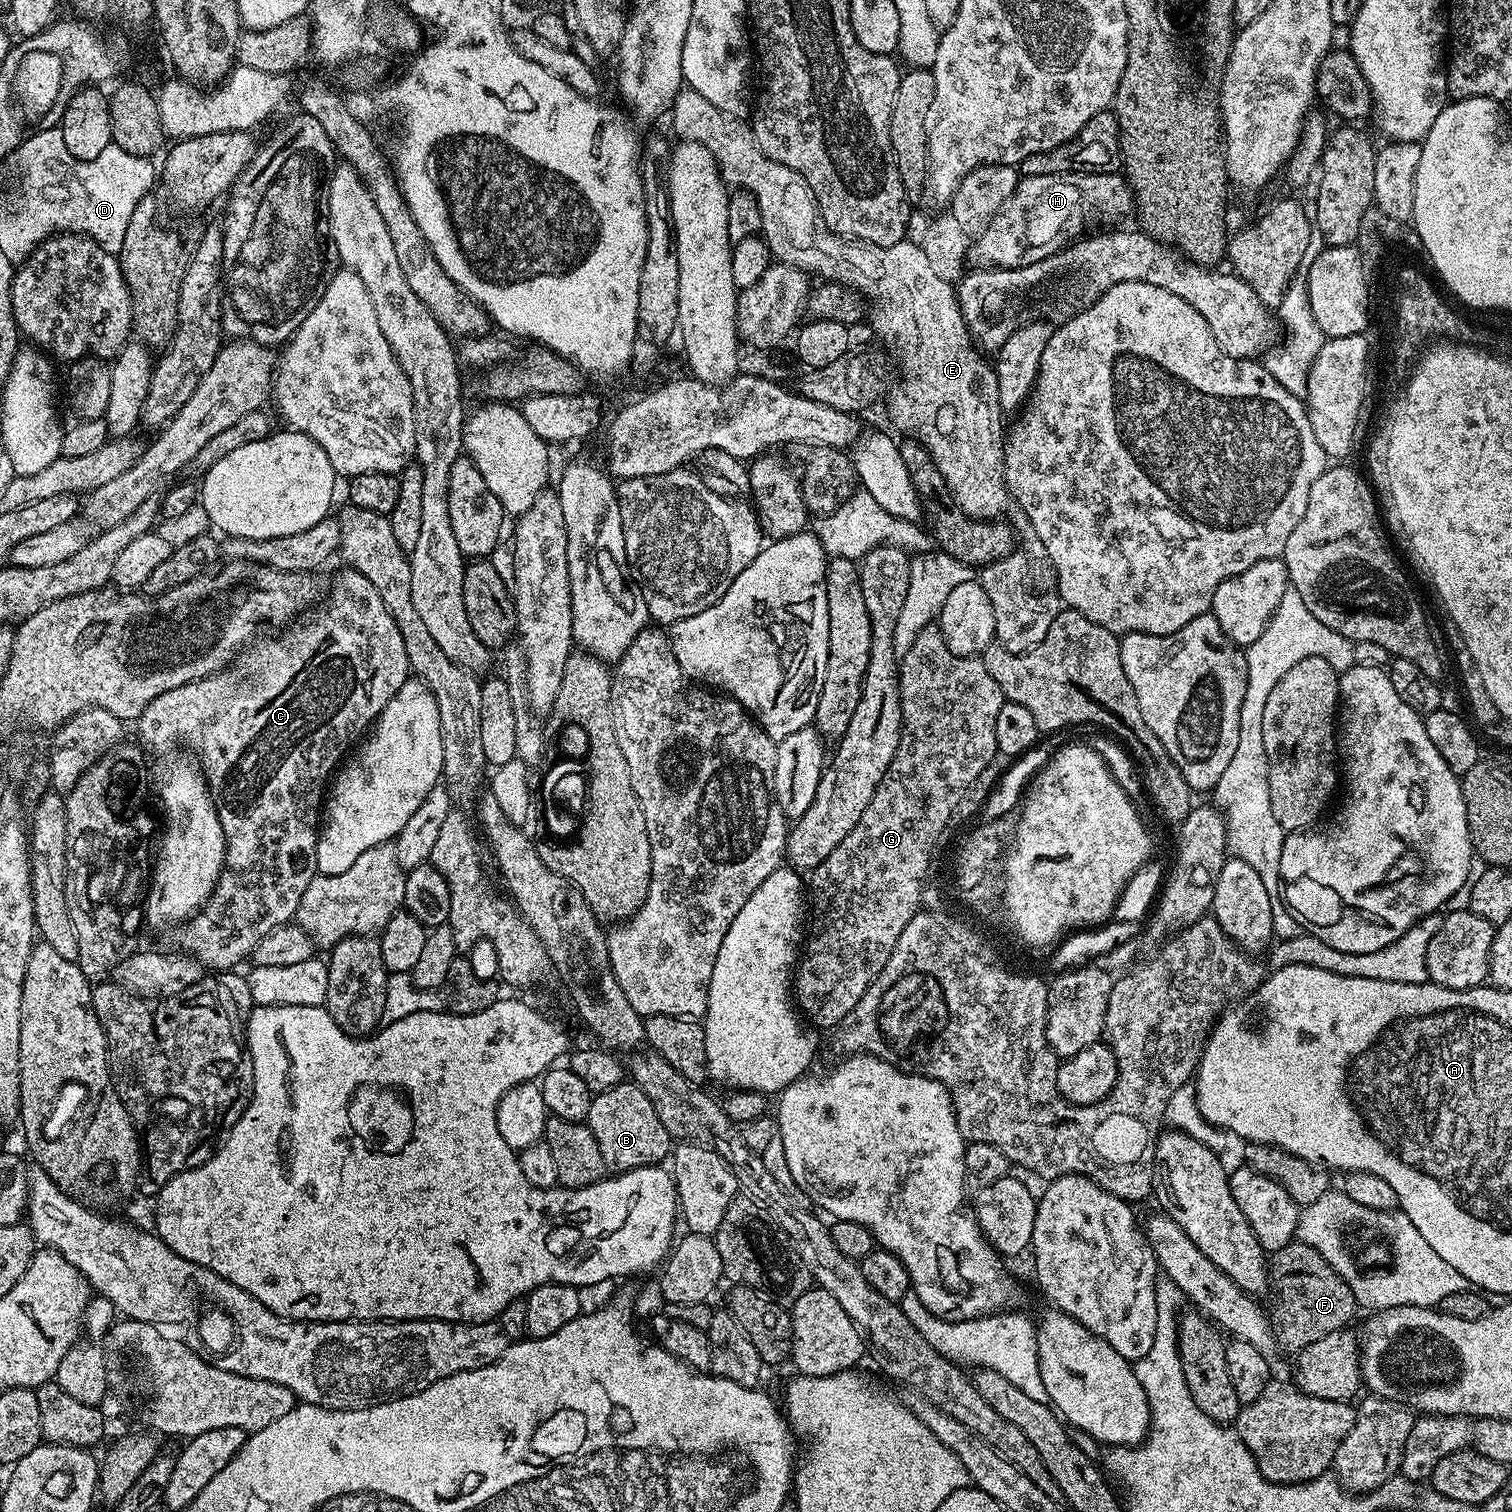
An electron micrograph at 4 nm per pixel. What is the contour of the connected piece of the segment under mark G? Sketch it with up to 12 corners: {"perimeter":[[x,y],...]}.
{"perimeter":[[931,623],[858,826],[811,869],[794,1000],[856,1009],[1006,701]]}

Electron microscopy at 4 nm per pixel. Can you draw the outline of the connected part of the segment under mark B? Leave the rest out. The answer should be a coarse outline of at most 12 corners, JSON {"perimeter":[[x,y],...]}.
{"perimeter":[[631,1082],[595,1093],[586,1123],[605,1169],[663,1165],[674,1138]]}

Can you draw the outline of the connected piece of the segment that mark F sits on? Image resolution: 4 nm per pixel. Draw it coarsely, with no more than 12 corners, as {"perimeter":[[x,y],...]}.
{"perimeter":[[1310,1246],[1271,1253],[1276,1343],[1347,1329],[1350,1286]]}

